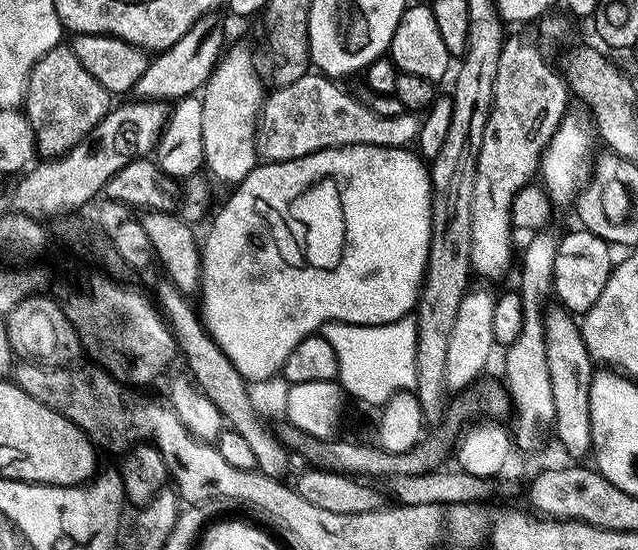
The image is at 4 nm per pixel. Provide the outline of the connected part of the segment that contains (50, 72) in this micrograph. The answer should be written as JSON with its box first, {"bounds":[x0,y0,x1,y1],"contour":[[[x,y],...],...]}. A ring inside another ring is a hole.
{"bounds":[27,45,114,160],"contour":[[[62,45],[54,49],[33,73],[27,114],[35,132],[36,146],[46,160],[59,159],[74,151],[114,110],[114,96],[89,71],[72,46]]]}

